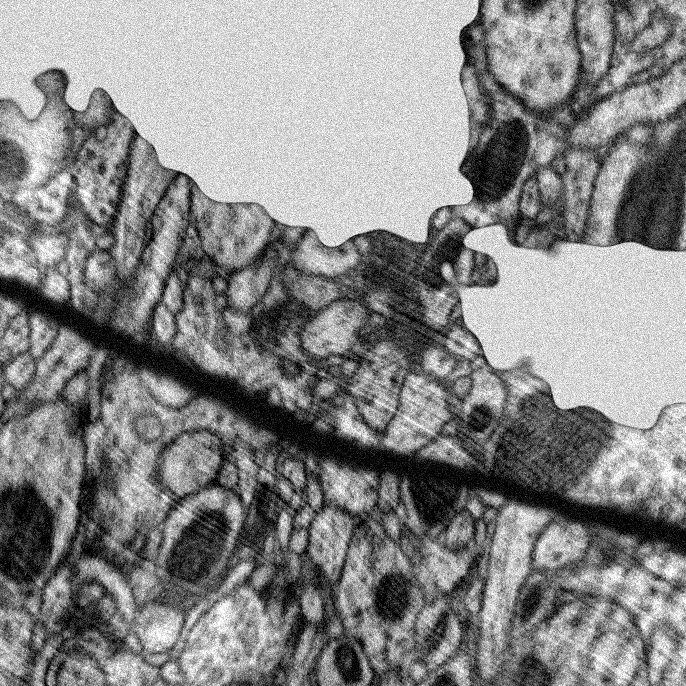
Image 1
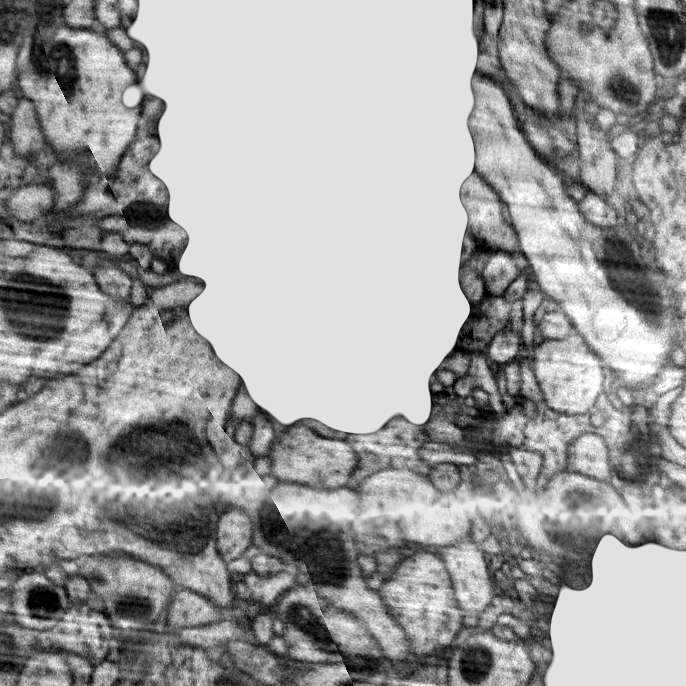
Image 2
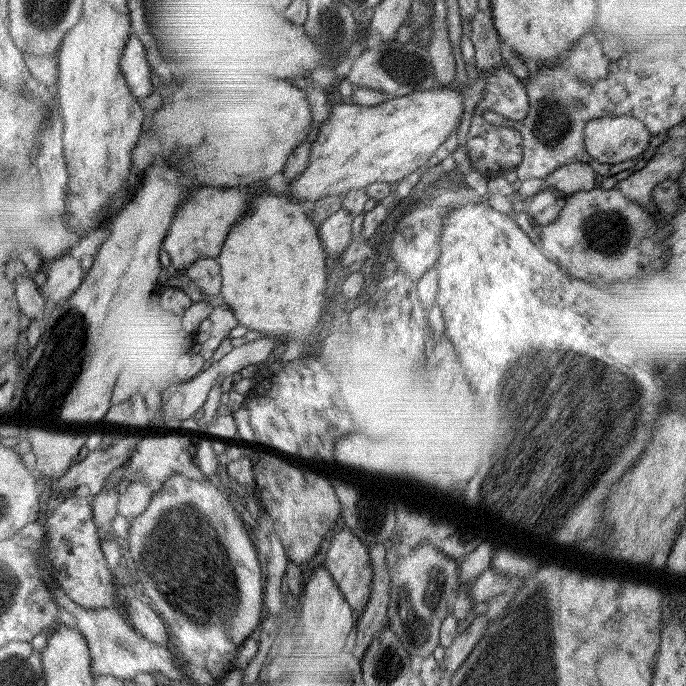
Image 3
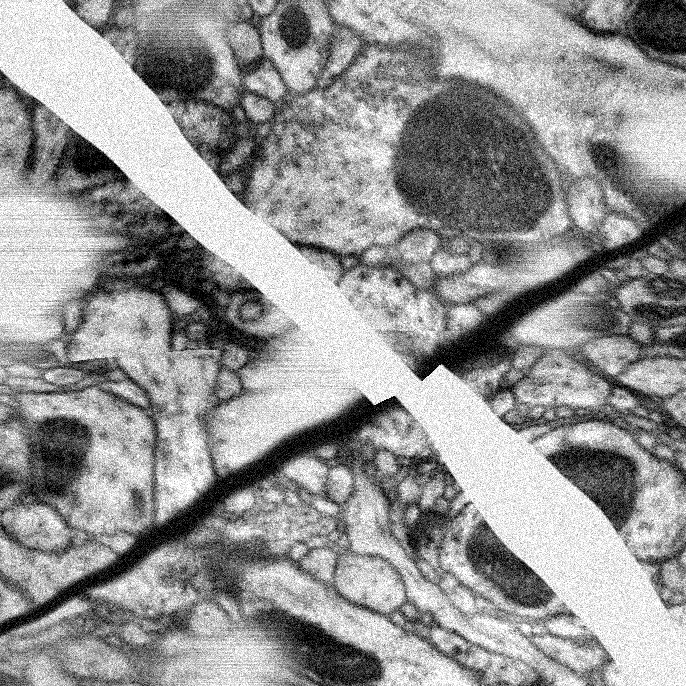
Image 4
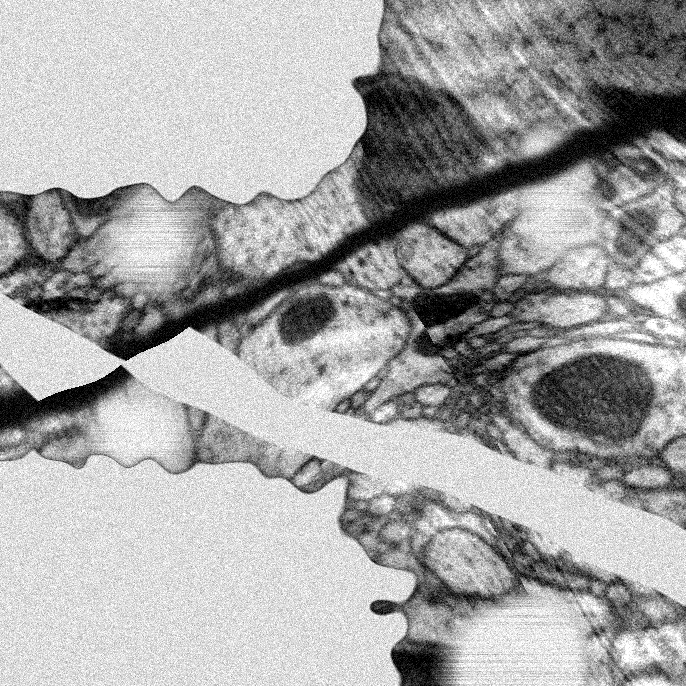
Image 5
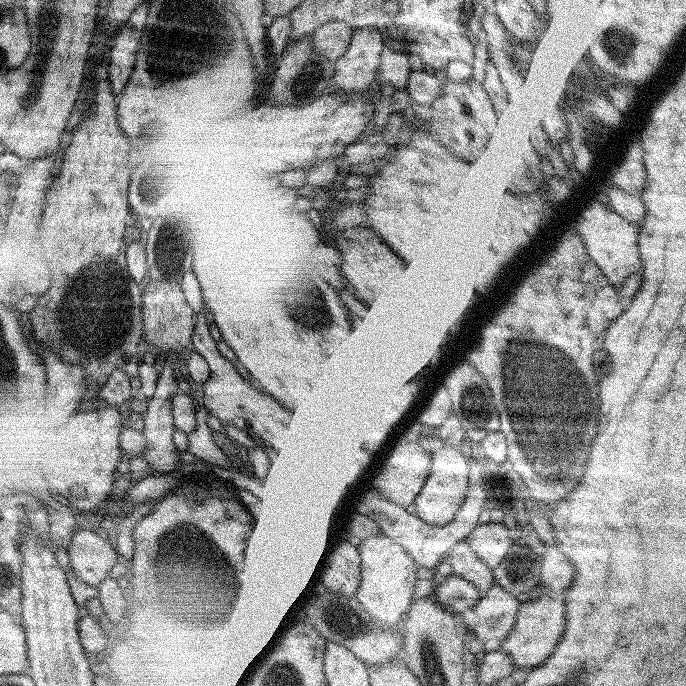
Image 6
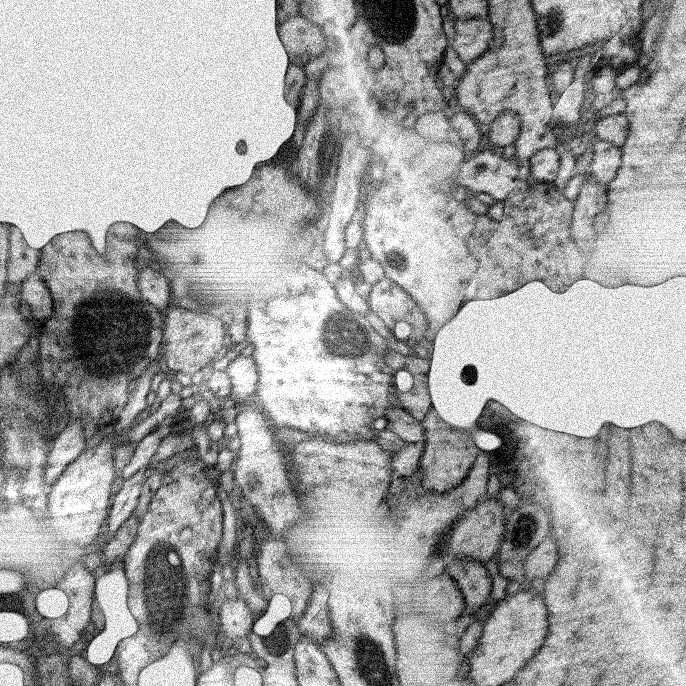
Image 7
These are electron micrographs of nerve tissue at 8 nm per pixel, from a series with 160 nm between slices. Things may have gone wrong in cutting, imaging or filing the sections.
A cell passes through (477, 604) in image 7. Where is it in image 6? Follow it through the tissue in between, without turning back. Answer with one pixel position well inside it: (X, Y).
(468, 566)

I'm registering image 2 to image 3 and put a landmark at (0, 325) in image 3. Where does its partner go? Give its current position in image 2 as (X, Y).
(677, 229)

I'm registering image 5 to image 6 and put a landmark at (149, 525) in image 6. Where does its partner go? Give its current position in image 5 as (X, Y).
(537, 428)

